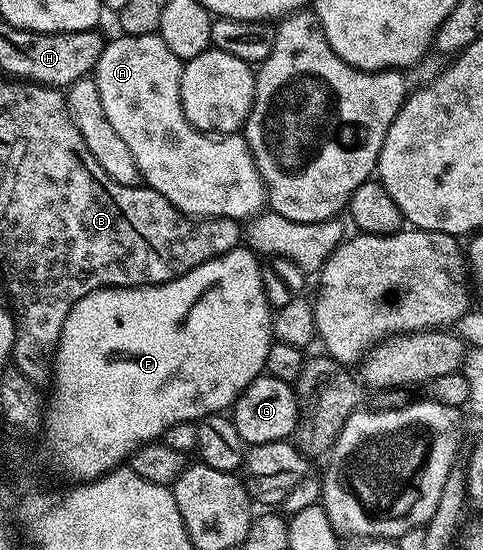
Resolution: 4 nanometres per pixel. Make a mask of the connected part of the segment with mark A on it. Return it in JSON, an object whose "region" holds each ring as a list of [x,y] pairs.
{"region":[[[120,33],[117,36],[117,39],[109,38],[105,42],[102,49],[102,57],[98,57],[96,62],[94,78],[98,85],[98,93],[102,93],[102,109],[106,109],[106,121],[110,121],[110,125],[114,125],[114,130],[118,132],[118,137],[122,137],[122,141],[126,141],[126,146],[129,147],[130,153],[133,155],[134,161],[140,170],[141,180],[147,186],[154,188],[158,193],[162,193],[162,197],[166,197],[166,201],[170,201],[170,205],[174,205],[184,215],[191,215],[193,219],[248,221],[261,214],[266,207],[266,188],[256,168],[254,157],[248,148],[248,140],[240,133],[214,135],[207,131],[199,131],[194,125],[190,125],[190,121],[182,109],[182,97],[180,96],[180,82],[184,72],[184,63],[178,57],[174,57],[174,53],[170,53],[170,49],[166,49],[166,41],[162,41],[159,34],[126,35]]]}

